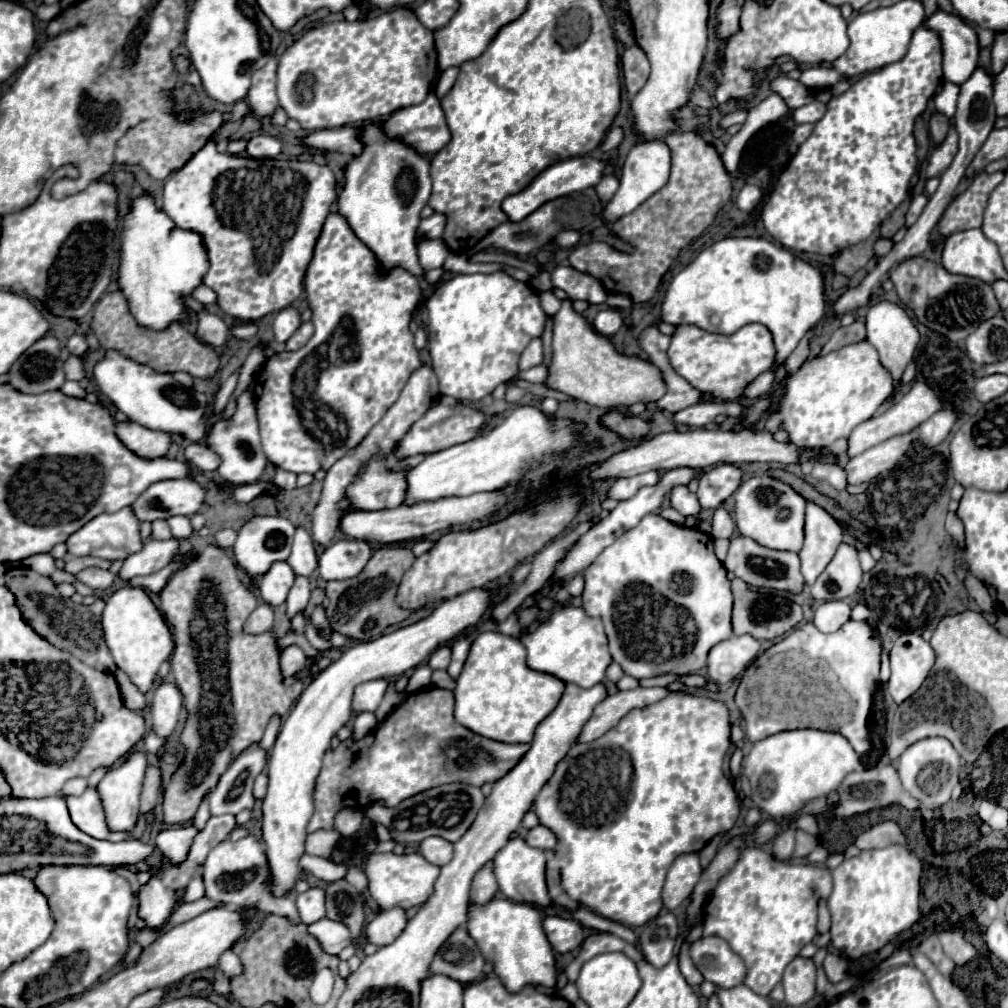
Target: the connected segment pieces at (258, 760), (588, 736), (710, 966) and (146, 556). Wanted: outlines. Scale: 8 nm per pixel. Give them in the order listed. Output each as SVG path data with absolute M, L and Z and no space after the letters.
M250 745L238 755L238 759L220 777L216 789L210 793L212 815L236 815L242 809L254 807L252 783L256 775L266 767L266 751L258 745Z
M636 687L630 691L618 691L614 695L608 695L600 705L596 705L592 717L580 731L580 737L576 739L576 743L588 743L588 741L602 737L608 729L616 727L618 721L628 711L632 711L636 707L652 705L666 695L668 695L668 689L662 689L662 687L652 687L652 689Z
M720 937L698 939L690 947L690 957L706 981L712 981L716 987L732 989L744 983L746 965L732 953L730 945Z
M172 537L168 541L148 539L144 543L144 547L140 549L140 553L132 553L132 557L128 557L124 561L124 565L120 569L120 577L132 579L136 575L152 575L152 573L164 569L168 563L174 561L178 547L180 547L180 541L176 537Z

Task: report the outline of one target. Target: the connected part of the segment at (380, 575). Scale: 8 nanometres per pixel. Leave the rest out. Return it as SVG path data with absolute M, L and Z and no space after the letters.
M380 547L356 577L344 581L328 581L326 595L330 603L326 613L330 627L356 641L372 641L376 637L382 637L388 627L406 621L412 611L402 609L396 603L396 591L402 575L412 567L414 559L416 557L408 547Z

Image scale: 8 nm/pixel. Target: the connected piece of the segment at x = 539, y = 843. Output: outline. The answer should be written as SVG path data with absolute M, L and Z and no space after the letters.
M538 825L538 827L528 831L526 843L530 847L538 847L538 849L554 849L556 847L556 835L548 827Z

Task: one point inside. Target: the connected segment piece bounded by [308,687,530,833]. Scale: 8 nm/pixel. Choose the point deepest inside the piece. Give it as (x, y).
(416, 748)

